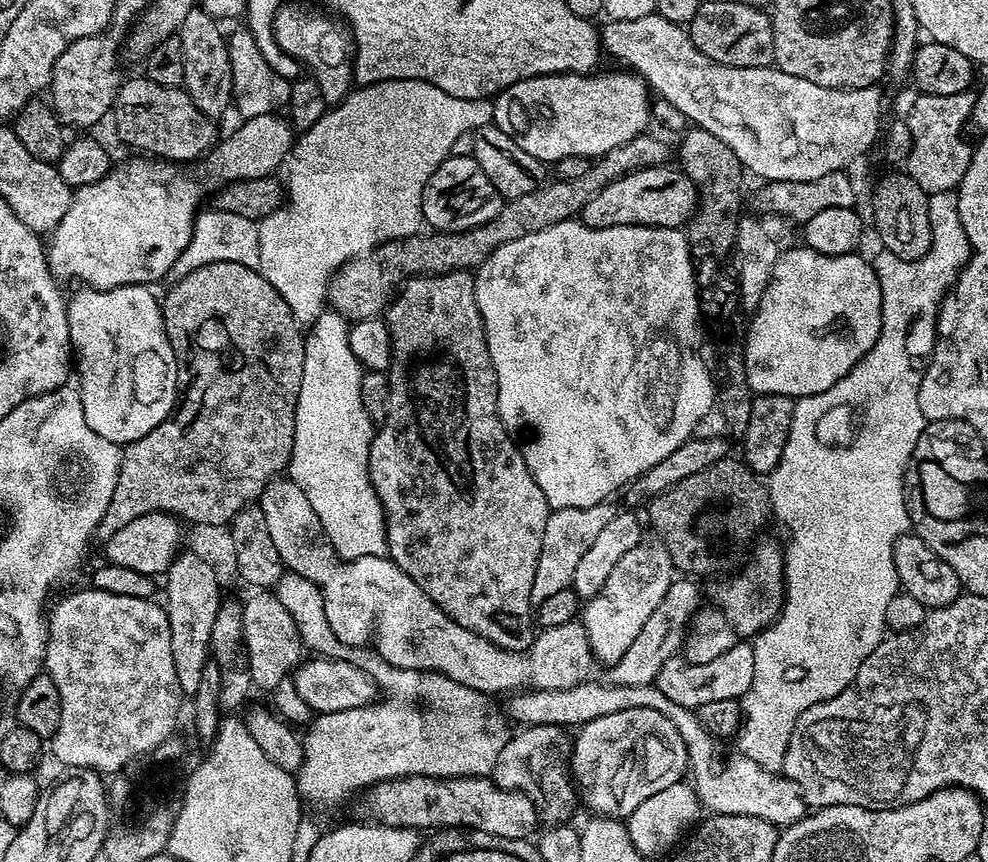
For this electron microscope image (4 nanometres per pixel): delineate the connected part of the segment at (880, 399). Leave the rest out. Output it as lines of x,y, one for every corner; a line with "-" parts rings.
955,191
931,193
928,197
928,209
930,210
932,245
926,255
917,260
903,260
895,256
893,252
880,250
876,260
874,259
876,277
880,280
880,289
882,290
882,330
879,332
878,342
855,364
850,370
850,374
846,374
846,378
834,382
834,386
830,386
830,390
826,390
822,394
801,396
795,401
794,414
790,422
790,434
786,446
782,450
780,464
766,480
771,515
775,519
777,516
784,523
785,530
788,531
788,544
786,540
784,548
784,608
779,616
768,627
757,632
751,641
754,654
754,680
748,692
742,697
738,752
739,755
750,758
753,762
758,762
758,765
768,771
780,772
783,769
786,746
790,742
790,734
794,730
798,717
806,710
810,710
810,706
842,694
842,690
846,690
854,682
862,662
866,662
866,658
870,658
870,654
880,645
886,635
886,606
889,605
890,598
894,598
900,588
898,570
894,568
894,542
899,536
905,535
910,528
906,499
908,463
914,454
914,446
918,446
918,438
926,427
922,406
918,402
918,390
928,367
928,361
931,359
932,351
936,349
936,319
940,313
940,303
943,302
944,295
948,293
949,288
955,284
957,276
964,269
968,262
968,256
972,253
972,248
968,245
966,238
966,230
962,230
962,218
958,218
958,202

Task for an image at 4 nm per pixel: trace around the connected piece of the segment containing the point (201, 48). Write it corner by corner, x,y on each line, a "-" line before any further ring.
197,6
186,14
178,35
182,42
182,54
185,59
186,74
182,85
188,97
202,110
202,114
213,118
220,115
234,104
231,62
228,57
228,40
221,25
203,8

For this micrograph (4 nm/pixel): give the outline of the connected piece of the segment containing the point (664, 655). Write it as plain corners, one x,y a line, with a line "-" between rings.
692,578
673,579
670,590
666,590
666,598
662,598
662,602
658,602
658,610
654,610
654,614
650,614
650,619
638,634
638,638
634,638
634,642
630,642
630,650
626,650
626,654
622,654
622,658
618,658
618,662
611,665
611,683
622,686
651,684
655,681
656,675
659,674
659,670
665,665
666,660
683,649
686,633
689,631
696,613
702,608
700,588
695,583
699,584

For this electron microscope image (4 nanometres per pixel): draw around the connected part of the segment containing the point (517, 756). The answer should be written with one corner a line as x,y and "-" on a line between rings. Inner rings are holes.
534,724
519,729
520,733
513,735
502,746
502,754
498,754
494,779
499,788
512,791
525,791
539,804
538,812
541,819
548,821
549,825
555,826
571,821
574,808
578,806
578,793
574,787
574,781
569,775
572,759
571,735
567,736
565,729
559,724

